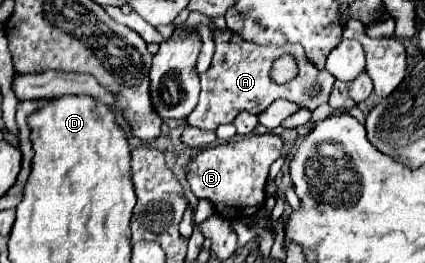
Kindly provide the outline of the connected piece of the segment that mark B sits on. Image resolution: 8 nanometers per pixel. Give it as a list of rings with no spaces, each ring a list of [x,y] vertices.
[[[246,135],[234,143],[222,143],[216,147],[202,149],[200,155],[196,155],[194,159],[188,161],[186,179],[190,183],[192,193],[198,199],[208,199],[214,205],[218,215],[222,215],[230,221],[236,221],[240,217],[252,217],[264,205],[264,197],[266,197],[264,189],[266,189],[268,169],[280,155],[282,155],[282,139],[278,135]]]

